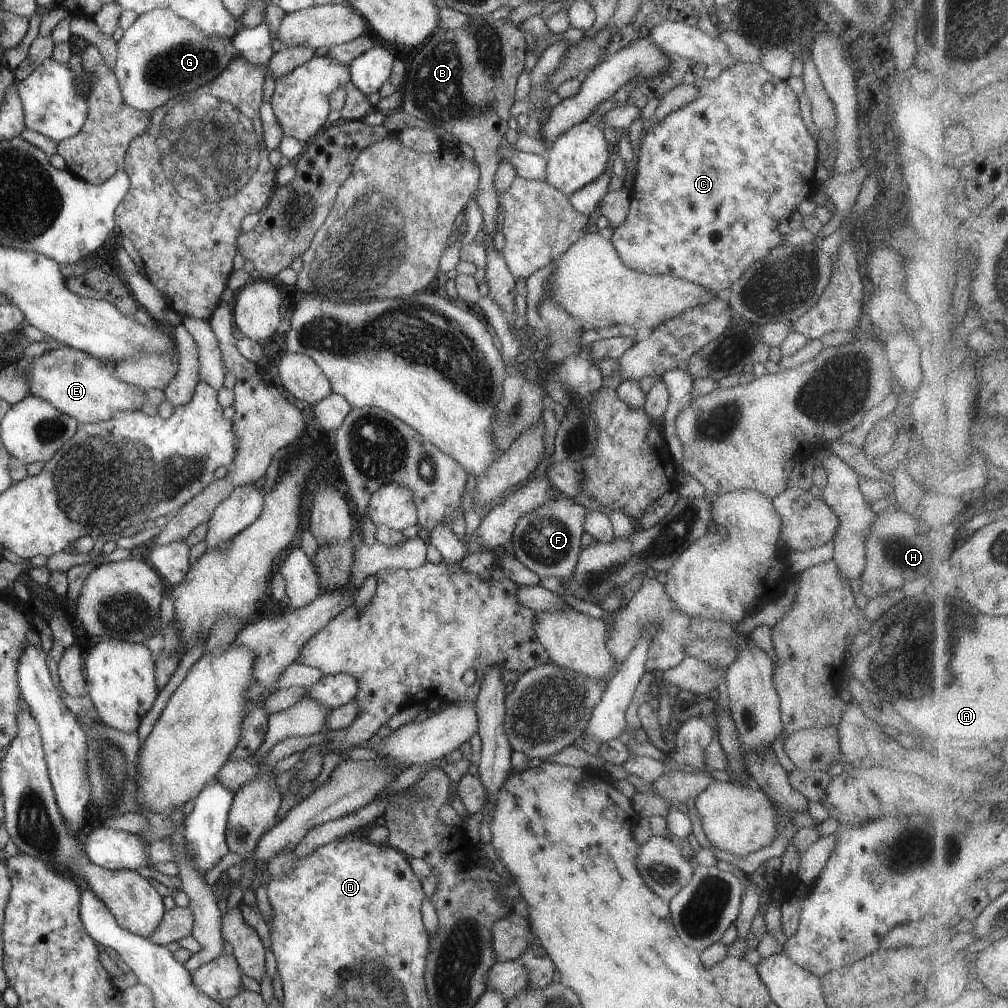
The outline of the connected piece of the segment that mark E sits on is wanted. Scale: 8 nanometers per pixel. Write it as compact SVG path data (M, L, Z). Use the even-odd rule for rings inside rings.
M62 345L58 350L52 350L32 360L26 370L28 396L45 399L56 410L72 416L78 423L104 422L122 410L141 411L147 402L144 396L147 390L118 380L114 369L104 366L90 354Z

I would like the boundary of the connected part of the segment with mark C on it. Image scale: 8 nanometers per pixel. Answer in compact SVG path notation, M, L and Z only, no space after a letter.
M738 62L730 68L726 68L716 78L703 79L704 82L697 86L699 96L694 102L668 114L658 126L654 126L648 132L646 138L642 139L640 154L638 154L640 156L638 170L635 172L635 182L631 188L630 210L626 220L614 229L611 242L620 254L622 262L626 262L626 266L630 266L638 272L670 274L675 278L684 278L688 282L694 282L694 284L718 293L731 287L750 264L758 262L771 251L784 247L786 242L783 241L778 231L779 222L790 220L792 214L797 210L797 205L803 200L813 197L813 192L817 189L815 170L819 150L816 139L808 131L801 116L798 94L792 90L788 82L774 77L759 64Z

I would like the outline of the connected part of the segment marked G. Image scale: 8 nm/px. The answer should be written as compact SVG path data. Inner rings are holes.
M154 8L154 10L140 14L136 22L124 30L124 34L117 43L117 58L112 71L118 80L126 105L152 113L162 104L181 97L182 94L193 93L200 86L218 78L235 56L236 50L232 46L232 40L220 38L220 36L208 36L202 30L192 26L188 20L174 14L172 10Z

